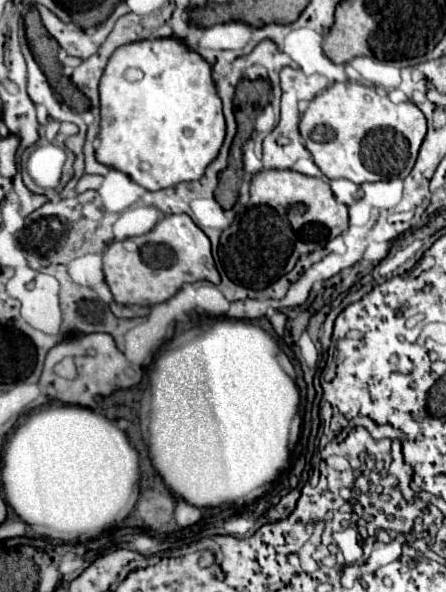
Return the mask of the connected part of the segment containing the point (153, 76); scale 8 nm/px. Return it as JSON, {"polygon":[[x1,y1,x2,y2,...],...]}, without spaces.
{"polygon":[[181,37,141,39,117,47,103,71,99,95,101,131,97,161,127,173,141,187,159,191,183,181,201,179,219,155,225,139,225,117,211,77,211,65,197,51,191,51]]}

